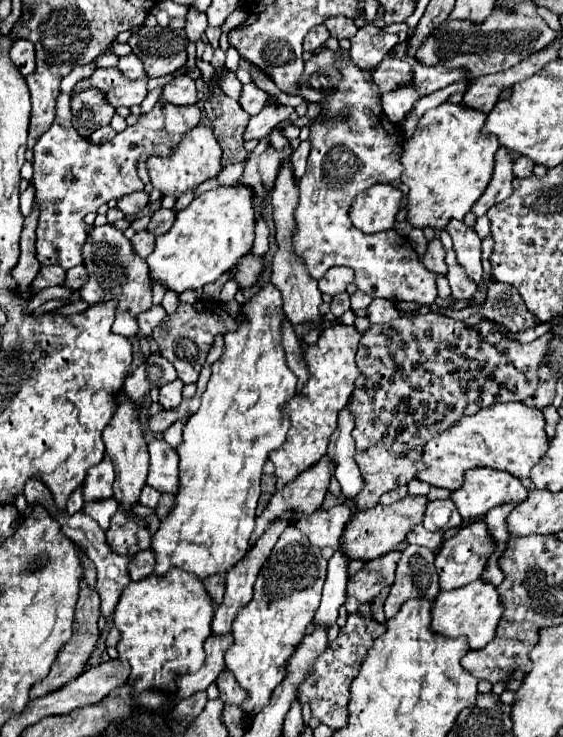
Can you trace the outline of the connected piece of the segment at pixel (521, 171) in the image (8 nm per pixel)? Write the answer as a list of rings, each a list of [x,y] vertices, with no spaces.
[[[517,157],[515,165],[513,165],[513,175],[519,177],[519,179],[525,179],[525,177],[531,177],[533,175],[533,163],[529,157]]]

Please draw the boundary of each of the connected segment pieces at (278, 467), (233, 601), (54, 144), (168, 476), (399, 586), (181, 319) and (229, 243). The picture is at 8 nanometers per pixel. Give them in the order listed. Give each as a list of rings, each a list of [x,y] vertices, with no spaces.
[[[333,323],[319,335],[315,345],[307,349],[301,347],[309,379],[305,387],[299,393],[295,393],[295,397],[289,399],[287,403],[287,413],[291,417],[291,429],[287,433],[287,441],[279,449],[269,453],[269,459],[275,465],[277,489],[285,487],[289,481],[293,481],[299,473],[309,469],[327,453],[329,437],[337,427],[337,415],[349,403],[351,393],[355,389],[355,379],[359,377],[359,369],[355,365],[355,351],[359,339],[361,335],[355,331],[353,325],[345,327]]]
[[[283,515],[281,519],[277,519],[277,523],[273,523],[273,527],[269,527],[257,541],[255,545],[249,549],[249,555],[245,559],[241,559],[241,563],[237,563],[237,567],[233,567],[227,577],[225,577],[225,597],[223,597],[223,603],[221,607],[215,611],[215,617],[213,617],[213,623],[211,623],[211,629],[213,633],[229,633],[231,631],[231,625],[235,621],[235,615],[241,607],[245,607],[249,601],[251,601],[251,595],[253,595],[253,583],[257,579],[257,573],[261,569],[261,565],[265,563],[265,559],[269,557],[271,549],[275,547],[277,539],[281,537],[281,533],[285,531],[285,527],[289,525],[289,515]]]
[[[59,93],[55,123],[41,135],[33,149],[33,185],[41,209],[37,225],[37,261],[41,265],[59,265],[63,269],[81,265],[81,249],[87,241],[87,225],[83,217],[97,211],[103,203],[143,189],[143,181],[133,167],[133,153],[167,157],[181,137],[199,123],[199,119],[197,105],[173,107],[157,101],[155,109],[143,113],[133,127],[117,133],[109,143],[95,145],[81,137],[71,123],[71,95]]]
[[[165,441],[149,443],[147,485],[171,495],[175,495],[179,489],[179,455]]]
[[[407,545],[397,565],[395,583],[385,601],[385,617],[391,619],[407,599],[429,599],[433,601],[439,593],[437,571],[433,565],[433,551],[419,545]]]
[[[201,299],[195,305],[179,303],[177,311],[173,315],[167,315],[163,319],[163,323],[153,329],[153,337],[155,337],[155,341],[161,347],[161,355],[169,363],[173,363],[173,367],[177,369],[179,379],[183,383],[195,383],[215,335],[227,333],[227,331],[235,331],[235,329],[237,329],[235,319],[223,309],[221,303],[209,301],[209,299]]]
[[[233,185],[205,191],[197,195],[189,207],[177,213],[173,227],[165,235],[157,237],[153,253],[145,259],[151,283],[159,283],[177,295],[187,289],[201,289],[227,273],[229,267],[253,247],[253,239],[255,217],[251,189]]]

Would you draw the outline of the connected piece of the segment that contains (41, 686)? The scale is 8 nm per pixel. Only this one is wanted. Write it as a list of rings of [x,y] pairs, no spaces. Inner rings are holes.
[[[81,581],[81,591],[79,591],[79,601],[77,601],[77,609],[75,609],[75,619],[73,619],[73,635],[71,639],[61,647],[57,659],[51,665],[49,675],[43,681],[37,681],[31,689],[31,699],[35,697],[43,697],[51,691],[55,691],[57,687],[63,687],[65,683],[73,681],[77,675],[81,675],[81,671],[85,669],[85,661],[89,659],[97,637],[99,637],[99,629],[97,629],[97,619],[99,619],[99,595],[95,589],[91,589],[85,581]]]

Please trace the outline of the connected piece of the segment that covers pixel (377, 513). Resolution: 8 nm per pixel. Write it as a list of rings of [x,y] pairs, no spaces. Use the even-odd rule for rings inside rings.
[[[405,497],[387,507],[377,505],[365,511],[357,511],[345,525],[345,531],[341,535],[341,551],[347,555],[347,559],[359,559],[359,561],[371,561],[393,551],[405,539],[409,529],[415,523],[423,521],[427,503],[429,503],[427,497]]]

